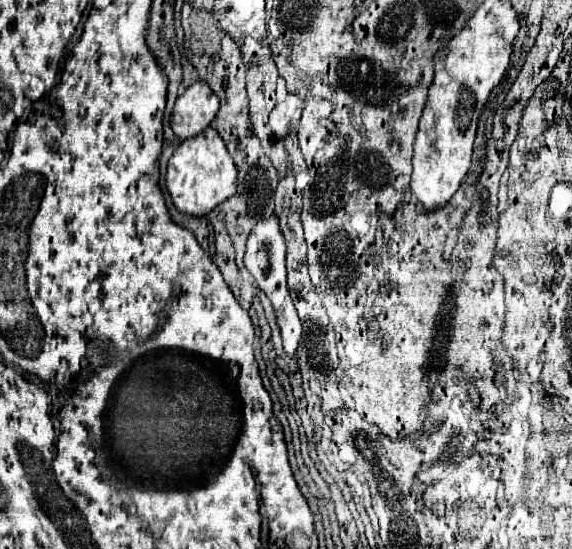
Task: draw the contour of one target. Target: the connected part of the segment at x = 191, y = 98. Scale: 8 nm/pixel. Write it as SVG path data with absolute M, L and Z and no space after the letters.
M198 81L178 97L170 127L180 139L190 139L212 125L218 107L220 99L216 97L216 93L208 87L208 83Z

